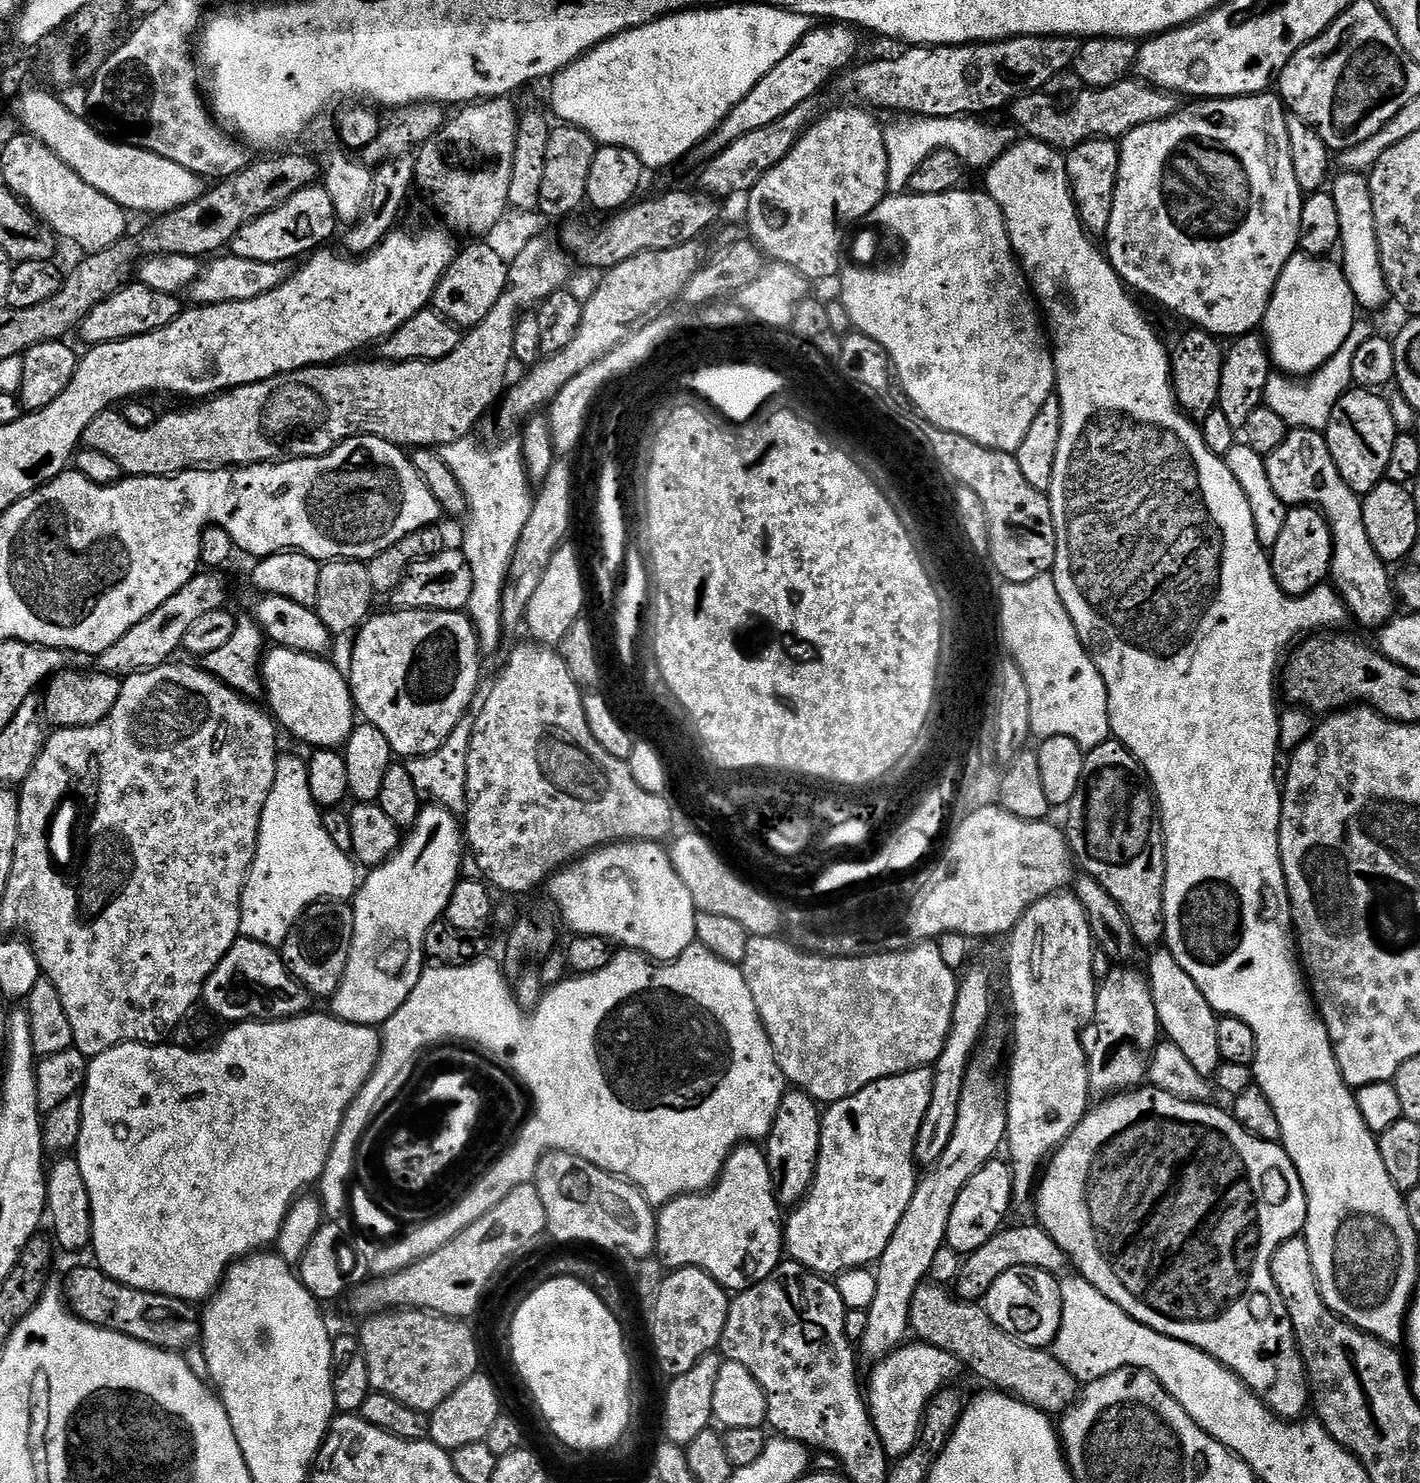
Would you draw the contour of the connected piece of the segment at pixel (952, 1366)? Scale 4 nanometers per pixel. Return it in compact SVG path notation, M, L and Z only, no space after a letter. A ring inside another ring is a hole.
M908 1342L893 1350L884 1359L877 1359L871 1366L872 1373L866 1380L866 1403L872 1414L872 1424L876 1427L878 1438L890 1458L899 1458L910 1454L914 1442L918 1442L920 1423L924 1420L924 1412L928 1404L941 1390L956 1376L958 1362L950 1354L946 1354L941 1348L935 1348L929 1344Z

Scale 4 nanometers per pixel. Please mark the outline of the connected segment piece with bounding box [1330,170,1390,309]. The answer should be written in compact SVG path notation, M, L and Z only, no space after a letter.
M1345 170L1340 177L1333 179L1330 191L1334 198L1334 206L1338 206L1338 218L1342 222L1339 247L1344 248L1342 267L1344 277L1348 280L1350 290L1354 294L1357 305L1364 308L1380 308L1389 303L1386 278L1382 274L1382 262L1378 250L1378 234L1374 226L1374 206L1370 198L1370 186L1367 175Z

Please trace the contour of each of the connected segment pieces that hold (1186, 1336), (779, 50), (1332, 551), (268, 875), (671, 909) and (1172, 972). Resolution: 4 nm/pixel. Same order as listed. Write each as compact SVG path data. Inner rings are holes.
M1141 1086L1135 1090L1119 1093L1099 1101L1082 1118L1082 1122L1070 1134L1070 1138L1056 1152L1046 1165L1046 1171L1039 1177L1040 1189L1036 1192L1036 1216L1058 1246L1068 1255L1071 1267L1090 1282L1110 1302L1114 1302L1128 1316L1142 1322L1150 1330L1187 1344L1201 1348L1228 1371L1235 1374L1264 1405L1274 1413L1292 1422L1303 1417L1310 1408L1310 1385L1308 1373L1304 1371L1304 1360L1296 1346L1296 1331L1290 1322L1286 1302L1274 1282L1272 1259L1282 1242L1301 1235L1308 1217L1308 1203L1302 1186L1302 1178L1294 1162L1280 1144L1267 1144L1244 1129L1231 1111L1211 1108L1211 1103L1184 1101L1166 1090L1153 1086Z
M770 2L764 4L728 4L725 8L690 8L686 12L671 12L649 24L626 30L590 51L579 56L570 66L551 77L552 108L557 121L581 128L590 134L597 145L624 147L633 151L645 169L668 168L687 152L694 152L715 130L794 50L800 39L814 27L811 16L803 16L788 8L775 8Z
M1292 506L1288 508L1288 517L1282 526L1282 534L1278 534L1278 542L1270 550L1272 573L1287 596L1304 596L1321 587L1329 579L1332 570L1332 561L1336 554L1336 547L1332 541L1332 527L1327 517L1318 508L1307 506Z
M284 753L277 757L274 785L267 796L266 806L259 820L259 834L255 857L247 874L240 895L240 936L279 949L298 918L311 904L319 900L351 901L360 884L360 874L351 855L338 849L334 840L327 834L321 809L313 802L310 794L309 770L307 761L292 754Z
M633 840L595 849L561 868L547 881L547 888L563 927L573 928L571 931L575 935L600 936L613 945L639 952L652 962L677 960L688 947L696 943L698 909L678 870L674 870L669 849L663 843Z
M1157 947L1149 956L1152 957L1148 960L1146 975L1156 1003L1161 1033L1168 1042L1182 1050L1187 1061L1198 1070L1198 1074L1207 1078L1215 1077L1222 1063L1218 1048L1217 1012L1210 1006L1210 1002L1206 1002L1194 978L1190 978L1190 974L1186 974L1186 970L1178 966L1174 954L1170 954L1167 947Z

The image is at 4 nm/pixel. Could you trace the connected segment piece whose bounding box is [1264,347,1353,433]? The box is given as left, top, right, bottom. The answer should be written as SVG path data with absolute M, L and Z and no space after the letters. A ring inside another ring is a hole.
M1343 347L1307 378L1273 371L1272 377L1266 382L1264 404L1274 410L1274 414L1278 414L1278 418L1282 418L1289 429L1305 428L1311 432L1323 433L1330 422L1330 414L1334 414L1334 406L1338 406L1338 398L1342 398L1352 387L1352 357L1349 349Z

